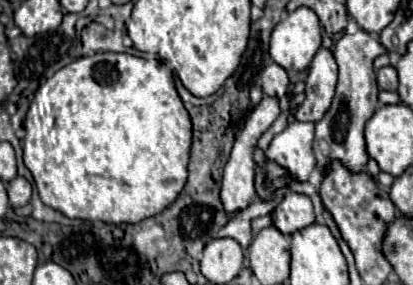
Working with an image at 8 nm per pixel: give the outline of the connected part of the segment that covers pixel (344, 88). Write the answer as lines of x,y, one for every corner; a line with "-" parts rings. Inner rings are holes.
361,29
355,35
345,33
333,45
333,55
339,65
339,83
337,83
337,91
335,91
331,109
315,125
315,143
313,143
313,153
315,153
317,169
321,171
321,175
323,175
323,165
327,165
327,161
343,161
343,165
347,165
347,169
365,171
369,155
365,151
363,129
365,129
365,123
373,117
373,113
377,109
377,93
379,93
379,87
375,81
373,59
383,53
385,53
383,45

